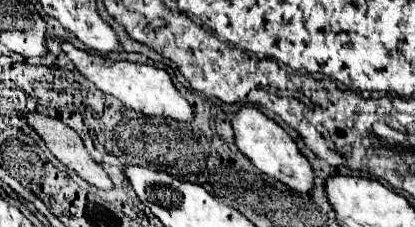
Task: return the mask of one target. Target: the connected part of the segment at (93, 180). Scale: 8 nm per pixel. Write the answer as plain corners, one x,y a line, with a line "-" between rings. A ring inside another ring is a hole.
21,114
21,118
43,138
45,146
55,154
57,160
67,160
67,168
75,170
85,182
101,190
111,190
109,176
89,156
75,130
45,114

